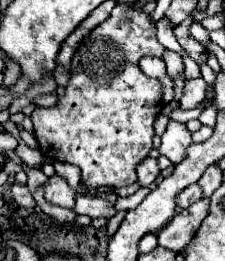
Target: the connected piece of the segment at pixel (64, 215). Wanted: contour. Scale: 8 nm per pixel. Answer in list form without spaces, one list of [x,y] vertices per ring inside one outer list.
[[[43,185],[33,191],[33,197],[35,197],[35,201],[37,201],[37,207],[39,207],[45,215],[49,215],[53,221],[57,221],[57,223],[73,223],[73,221],[75,221],[77,213],[73,213],[71,209],[57,207],[57,205],[53,205],[53,203],[49,203],[49,201],[45,199],[45,195],[43,195]]]

